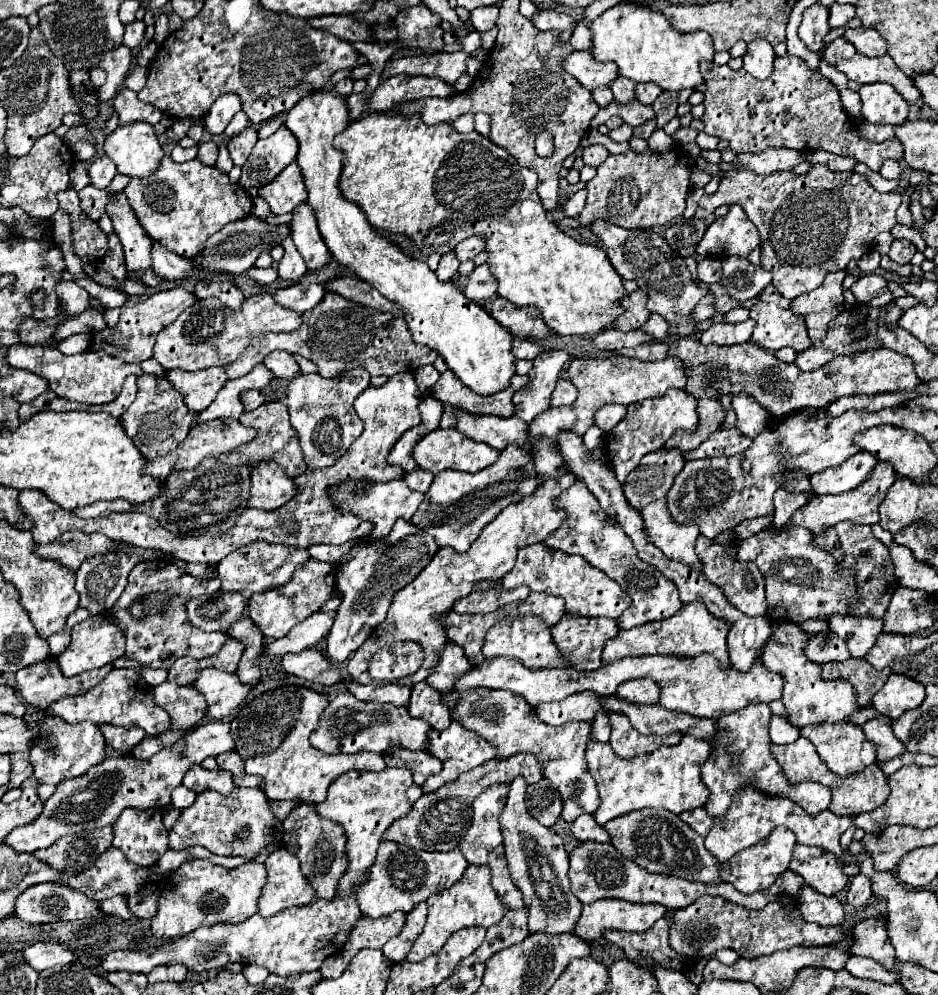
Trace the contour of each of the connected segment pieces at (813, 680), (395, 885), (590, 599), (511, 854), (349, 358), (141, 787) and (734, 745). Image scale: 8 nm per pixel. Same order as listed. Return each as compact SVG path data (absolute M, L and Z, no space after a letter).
M773 622L773 634L763 652L763 664L767 670L781 674L781 678L785 680L781 700L789 712L789 720L793 726L803 728L807 724L843 722L857 710L857 696L853 692L853 686L845 680L821 680L821 666L803 656L805 640L809 640L809 634L805 634L793 622Z
M381 842L373 870L369 870L369 880L357 888L355 896L361 912L369 918L389 916L397 910L409 914L415 904L425 902L429 896L443 892L461 880L467 866L467 860L457 848L451 852L423 852L405 848L405 844Z
M533 544L529 548L521 548L513 570L501 580L501 584L507 590L527 584L533 592L547 592L553 596L561 596L567 602L565 610L573 614L581 614L581 616L617 618L631 604L629 594L625 594L613 580L609 580L605 572L593 568L581 556L557 552L553 548L545 548L545 544Z
M517 776L511 782L511 792L507 804L499 816L505 856L509 862L511 878L515 886L523 892L525 904L529 908L529 932L545 932L545 934L563 934L573 932L575 924L581 916L581 902L573 896L569 888L569 854L563 848L563 840L551 828L539 824L527 812L525 804L527 784L523 776Z
M327 292L325 300L303 316L305 324L301 324L297 332L265 334L253 340L253 348L249 348L249 352L243 352L233 364L225 366L229 378L245 376L253 370L255 364L263 362L263 358L275 350L287 350L291 354L301 354L309 358L319 366L323 378L335 378L351 368L365 368L371 376L395 376L399 372L415 372L419 366L433 364L437 358L435 350L417 344L409 336L409 328L403 318L361 306L335 292Z
M211 720L193 728L185 734L185 738L179 738L171 748L159 750L149 760L109 756L103 764L99 764L99 768L91 768L85 776L81 776L81 780L63 780L57 786L57 792L45 802L43 814L33 820L33 824L11 830L3 842L17 852L35 852L49 848L61 836L111 826L125 808L161 810L171 804L171 792L181 786L183 774L193 764L201 764L207 756L217 756L231 750L235 750L235 740L229 724L223 720Z
M767 704L749 706L737 712L729 712L717 720L717 732L715 732L715 744L709 754L709 760L701 768L701 780L709 788L709 800L705 802L705 810L711 818L721 820L727 814L727 808L733 802L733 796L737 790L743 790L747 786L753 786L759 792L765 792L767 796L787 796L795 804L803 806L803 810L809 816L817 816L819 812L829 808L831 794L829 788L817 784L817 782L799 782L791 784L777 760L771 756L771 740L769 740L769 722L771 722L771 710Z

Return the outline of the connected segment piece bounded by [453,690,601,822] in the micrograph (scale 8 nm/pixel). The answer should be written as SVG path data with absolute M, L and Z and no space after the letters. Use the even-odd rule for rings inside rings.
M487 690L485 696L477 700L461 698L453 712L453 720L465 724L465 728L475 730L489 744L497 746L499 752L497 758L509 758L521 752L533 752L543 760L547 760L547 778L555 788L559 788L565 800L565 808L561 814L565 822L573 822L581 814L597 812L601 802L595 778L589 774L585 760L585 746L591 734L589 722L565 722L561 726L549 726L535 716L535 710L529 708L529 704L525 704L521 696L497 690Z

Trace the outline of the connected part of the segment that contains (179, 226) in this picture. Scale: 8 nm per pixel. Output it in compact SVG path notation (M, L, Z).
M163 156L159 168L151 176L131 178L125 186L125 194L145 232L155 242L187 260L201 254L205 240L213 232L249 216L253 208L249 194L239 184L233 184L227 174L201 164L197 158L177 164L171 156Z

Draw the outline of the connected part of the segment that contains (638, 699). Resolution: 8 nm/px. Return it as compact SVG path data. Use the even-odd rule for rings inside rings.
M651 678L641 680L629 680L617 688L619 696L625 696L627 700L633 700L633 704L657 704L661 696L661 688Z

